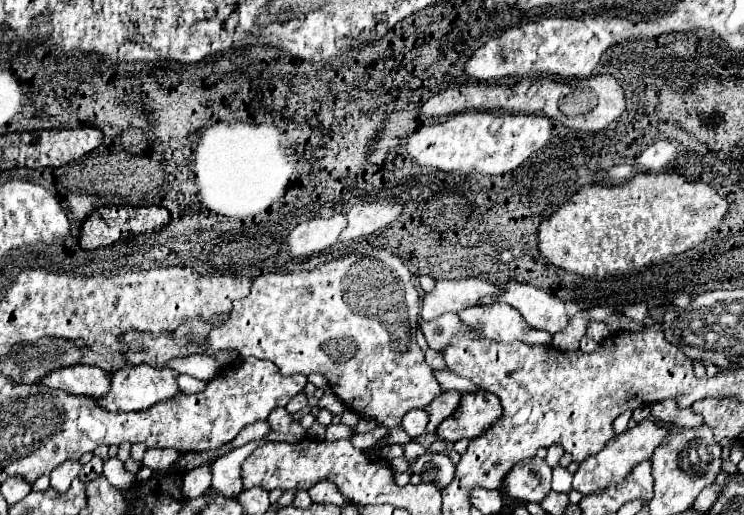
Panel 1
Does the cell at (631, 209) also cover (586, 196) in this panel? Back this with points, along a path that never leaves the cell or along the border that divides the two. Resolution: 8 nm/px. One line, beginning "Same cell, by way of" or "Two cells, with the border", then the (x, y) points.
Same cell, by way of (609, 208)

